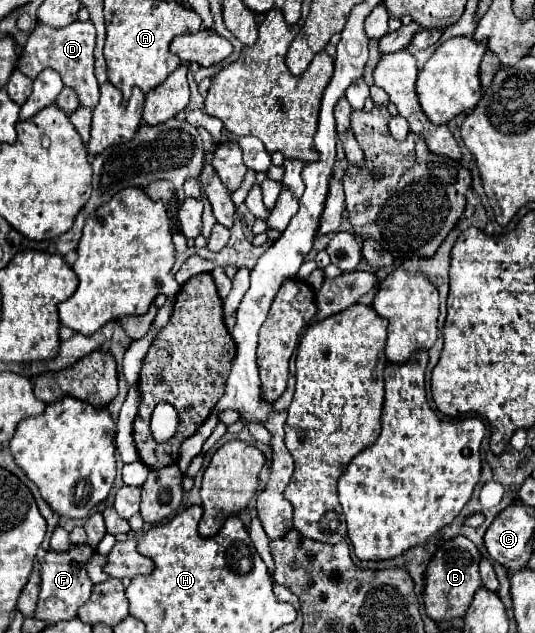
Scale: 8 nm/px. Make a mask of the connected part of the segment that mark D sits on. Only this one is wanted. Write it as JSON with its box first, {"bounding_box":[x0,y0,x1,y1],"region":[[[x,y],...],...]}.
{"bounding_box":[17,20,99,108],"region":[[[77,20],[71,26],[63,26],[63,28],[37,24],[27,40],[23,56],[17,62],[17,68],[31,80],[45,68],[57,70],[65,86],[71,86],[79,94],[81,106],[95,108],[99,102],[99,84],[93,68],[93,48],[95,48],[95,26],[91,26],[91,22]]]}

